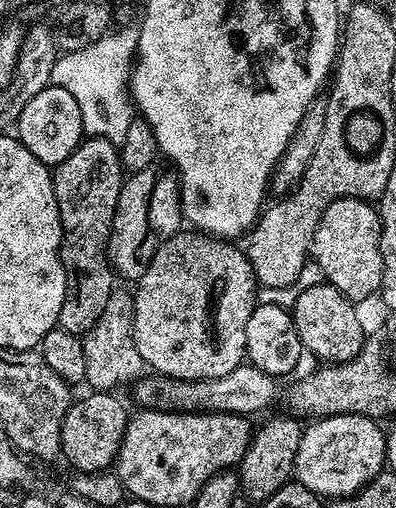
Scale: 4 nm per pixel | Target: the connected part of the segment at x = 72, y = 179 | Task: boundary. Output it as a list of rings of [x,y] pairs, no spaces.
[[[83,138],[78,148],[63,163],[53,168],[52,178],[62,226],[62,248],[58,250],[58,255],[62,258],[62,268],[66,274],[66,292],[64,305],[60,305],[58,326],[81,337],[88,329],[92,329],[92,325],[96,325],[96,321],[100,321],[100,313],[104,313],[108,297],[116,290],[116,275],[110,266],[110,234],[116,213],[116,201],[120,201],[120,191],[124,184],[119,148],[107,139]]]

